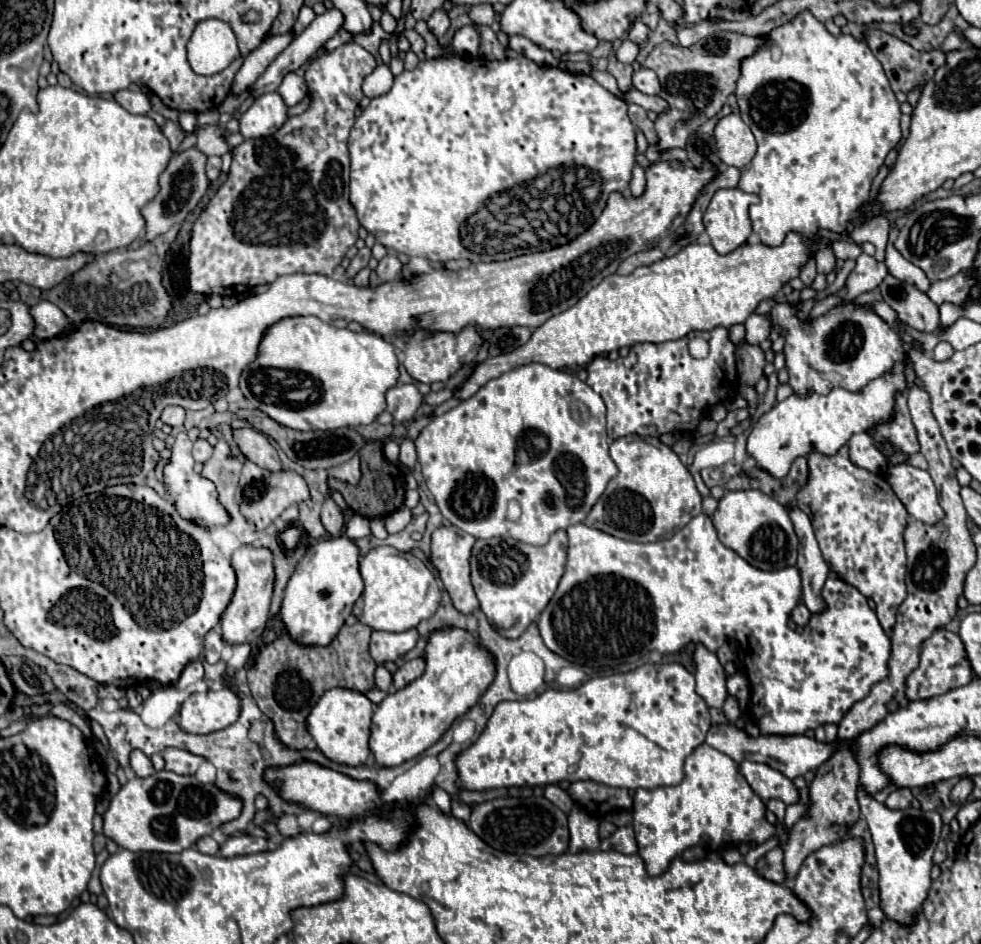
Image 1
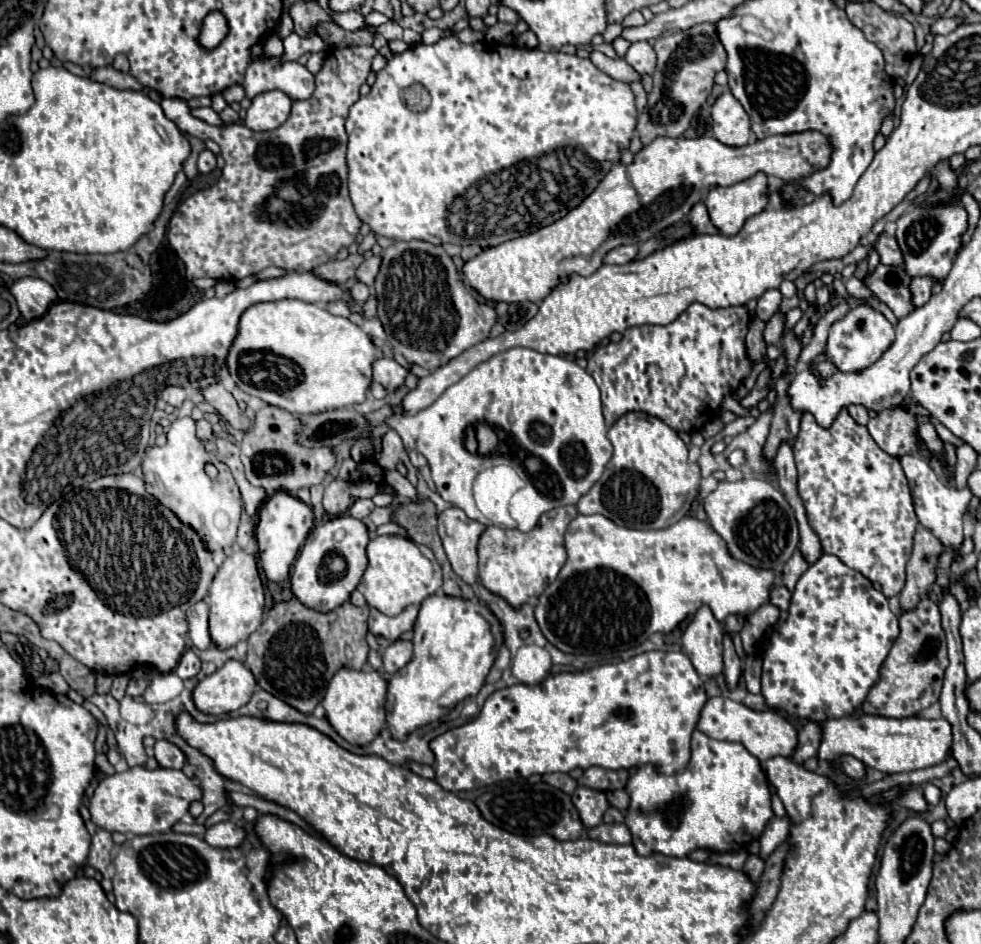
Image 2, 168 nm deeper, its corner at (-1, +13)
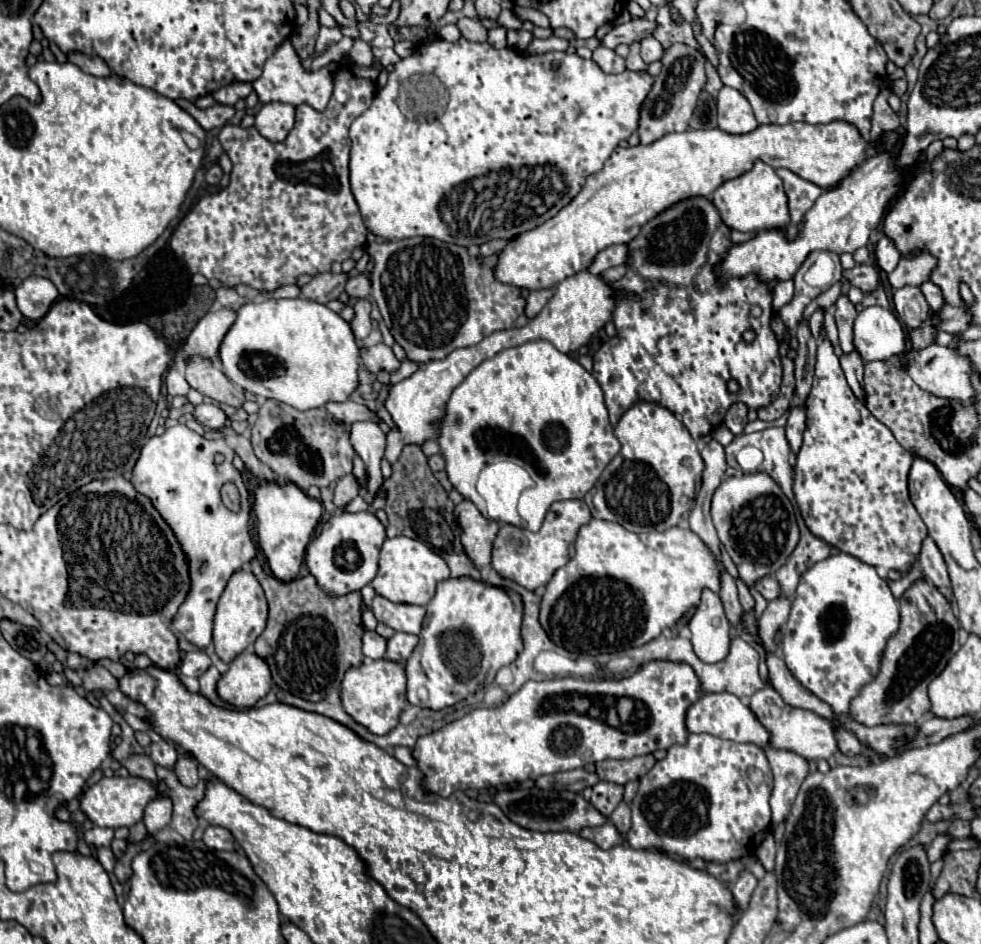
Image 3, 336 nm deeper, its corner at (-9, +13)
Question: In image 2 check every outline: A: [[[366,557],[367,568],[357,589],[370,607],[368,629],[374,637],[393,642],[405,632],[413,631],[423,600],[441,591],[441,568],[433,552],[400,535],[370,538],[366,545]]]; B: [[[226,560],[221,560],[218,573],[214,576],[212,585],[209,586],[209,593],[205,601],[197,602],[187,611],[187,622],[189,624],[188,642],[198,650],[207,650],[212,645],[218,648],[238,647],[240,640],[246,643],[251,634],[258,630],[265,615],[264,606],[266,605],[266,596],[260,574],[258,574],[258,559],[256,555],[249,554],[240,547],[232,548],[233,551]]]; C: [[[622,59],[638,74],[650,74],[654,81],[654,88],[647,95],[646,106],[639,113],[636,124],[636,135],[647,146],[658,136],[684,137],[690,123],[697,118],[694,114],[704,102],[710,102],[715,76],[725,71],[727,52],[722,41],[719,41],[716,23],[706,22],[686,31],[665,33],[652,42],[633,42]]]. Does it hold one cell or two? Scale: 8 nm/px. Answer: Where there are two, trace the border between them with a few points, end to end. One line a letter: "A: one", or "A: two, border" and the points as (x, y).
A: two, border (419, 606), (410, 604), (400, 613), (391, 616), (370, 607)
B: two, border (206, 600), (209, 610), (208, 631), (213, 644)
C: two, border (652, 42), (651, 44), (656, 55), (656, 64), (652, 75)

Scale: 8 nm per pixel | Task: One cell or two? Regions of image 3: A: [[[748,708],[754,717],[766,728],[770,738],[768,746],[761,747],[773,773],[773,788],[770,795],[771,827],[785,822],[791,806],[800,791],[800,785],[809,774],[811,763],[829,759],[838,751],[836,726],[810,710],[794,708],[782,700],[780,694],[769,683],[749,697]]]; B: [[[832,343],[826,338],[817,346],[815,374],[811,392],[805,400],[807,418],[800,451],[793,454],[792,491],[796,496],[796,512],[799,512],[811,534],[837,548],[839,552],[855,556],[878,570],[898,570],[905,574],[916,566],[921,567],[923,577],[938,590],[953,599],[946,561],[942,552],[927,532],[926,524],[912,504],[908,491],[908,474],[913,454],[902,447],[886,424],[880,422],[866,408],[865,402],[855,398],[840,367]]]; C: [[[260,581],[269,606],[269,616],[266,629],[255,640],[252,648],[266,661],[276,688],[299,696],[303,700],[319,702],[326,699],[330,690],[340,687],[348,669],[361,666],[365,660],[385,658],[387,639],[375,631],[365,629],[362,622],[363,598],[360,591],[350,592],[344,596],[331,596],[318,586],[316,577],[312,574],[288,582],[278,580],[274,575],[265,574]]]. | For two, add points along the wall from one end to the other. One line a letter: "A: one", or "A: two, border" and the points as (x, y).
A: two, border (768, 745), (778, 749), (793, 751), (811, 762)
B: two, border (926, 534), (921, 542), (921, 548), (916, 560), (917, 563)
C: two, border (365, 629), (361, 635), (360, 646), (363, 660)

